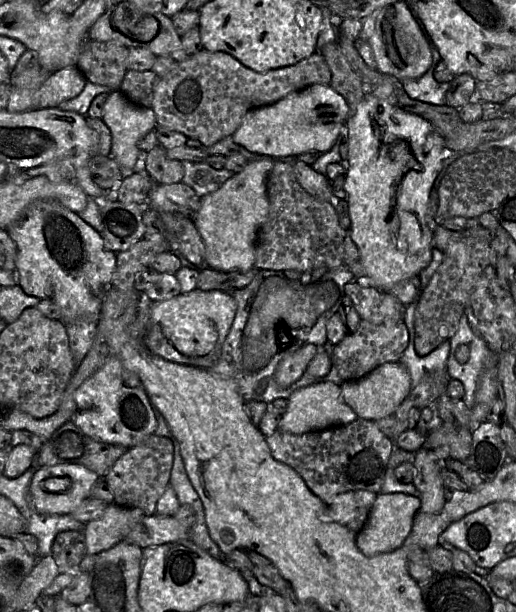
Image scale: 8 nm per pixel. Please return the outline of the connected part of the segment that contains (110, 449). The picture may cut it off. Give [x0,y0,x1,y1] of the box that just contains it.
[36,421,127,478]

